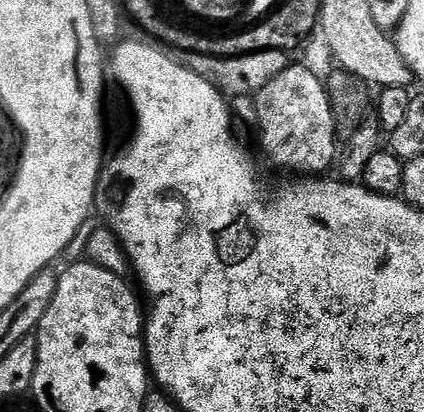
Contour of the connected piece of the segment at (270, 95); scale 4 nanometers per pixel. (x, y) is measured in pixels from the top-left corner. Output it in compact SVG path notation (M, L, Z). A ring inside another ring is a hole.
M290 64L282 72L278 72L278 76L274 76L274 80L270 80L270 84L266 84L266 88L262 88L254 96L257 106L257 120L255 122L255 129L260 129L260 150L277 166L280 170L292 170L288 172L295 172L300 176L320 176L325 172L331 171L336 161L336 152L338 149L338 139L336 136L336 129L334 128L334 112L330 108L330 100L328 99L328 88L325 79L314 76L313 73L308 72L301 64Z

